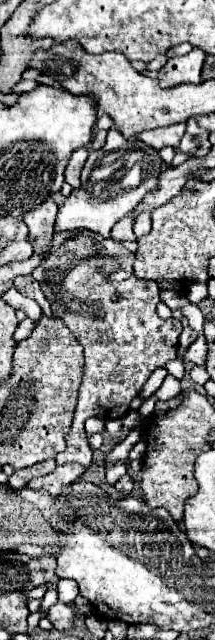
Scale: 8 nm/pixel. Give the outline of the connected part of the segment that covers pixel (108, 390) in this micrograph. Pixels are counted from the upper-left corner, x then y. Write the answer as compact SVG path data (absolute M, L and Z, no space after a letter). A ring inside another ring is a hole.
M86 232L78 238L66 240L58 250L54 250L34 272L32 276L40 282L48 302L52 304L52 312L56 318L64 320L68 330L78 338L84 348L84 380L80 386L78 406L74 414L72 430L66 434L66 450L56 456L58 464L78 462L84 468L92 464L92 450L84 436L84 420L90 416L98 416L104 420L122 418L130 410L132 398L140 394L142 384L150 378L156 368L164 368L168 360L178 356L178 336L182 332L182 322L176 318L162 320L156 314L156 306L160 302L160 288L154 282L146 282L134 276L132 270L134 254L122 246L122 242L102 238L94 232Z

